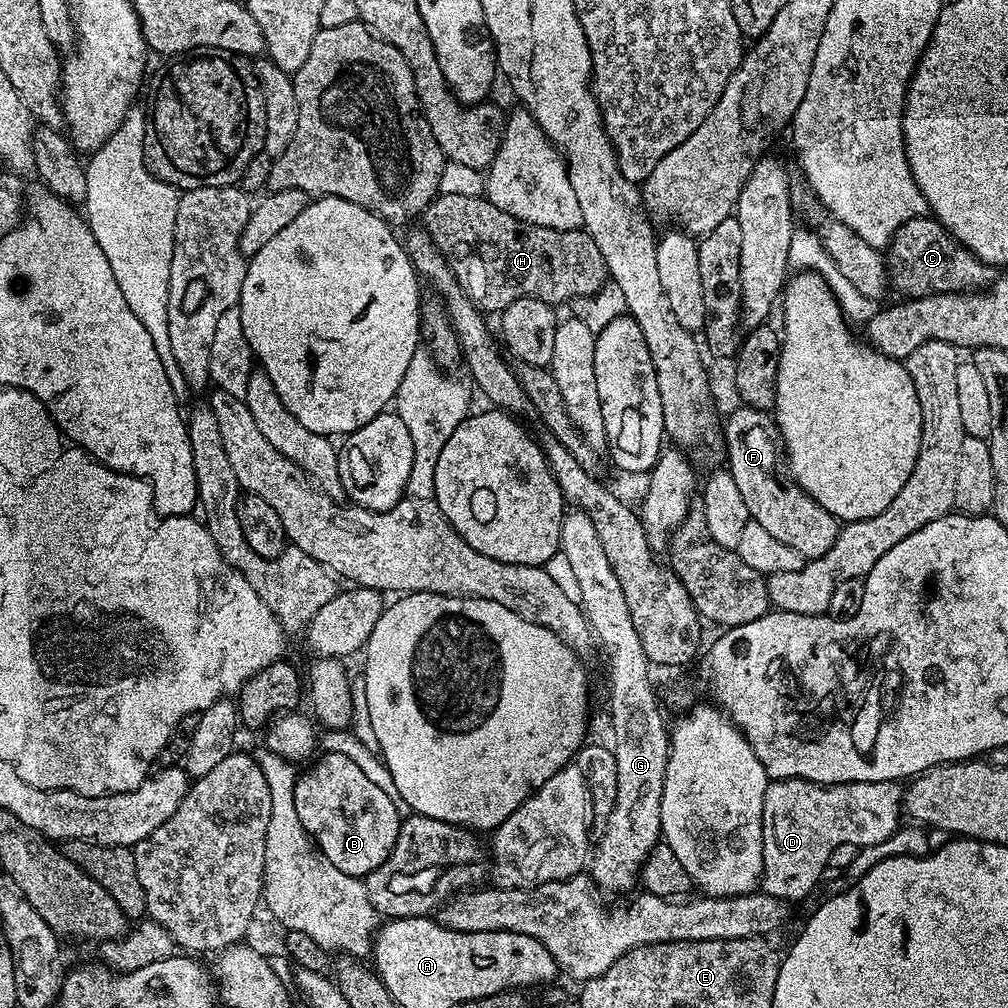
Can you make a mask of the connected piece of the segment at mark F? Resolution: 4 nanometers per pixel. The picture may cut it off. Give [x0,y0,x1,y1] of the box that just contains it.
[722,406,841,561]

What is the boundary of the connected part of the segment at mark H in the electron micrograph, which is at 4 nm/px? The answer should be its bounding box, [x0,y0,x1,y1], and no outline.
[422,195,609,314]

